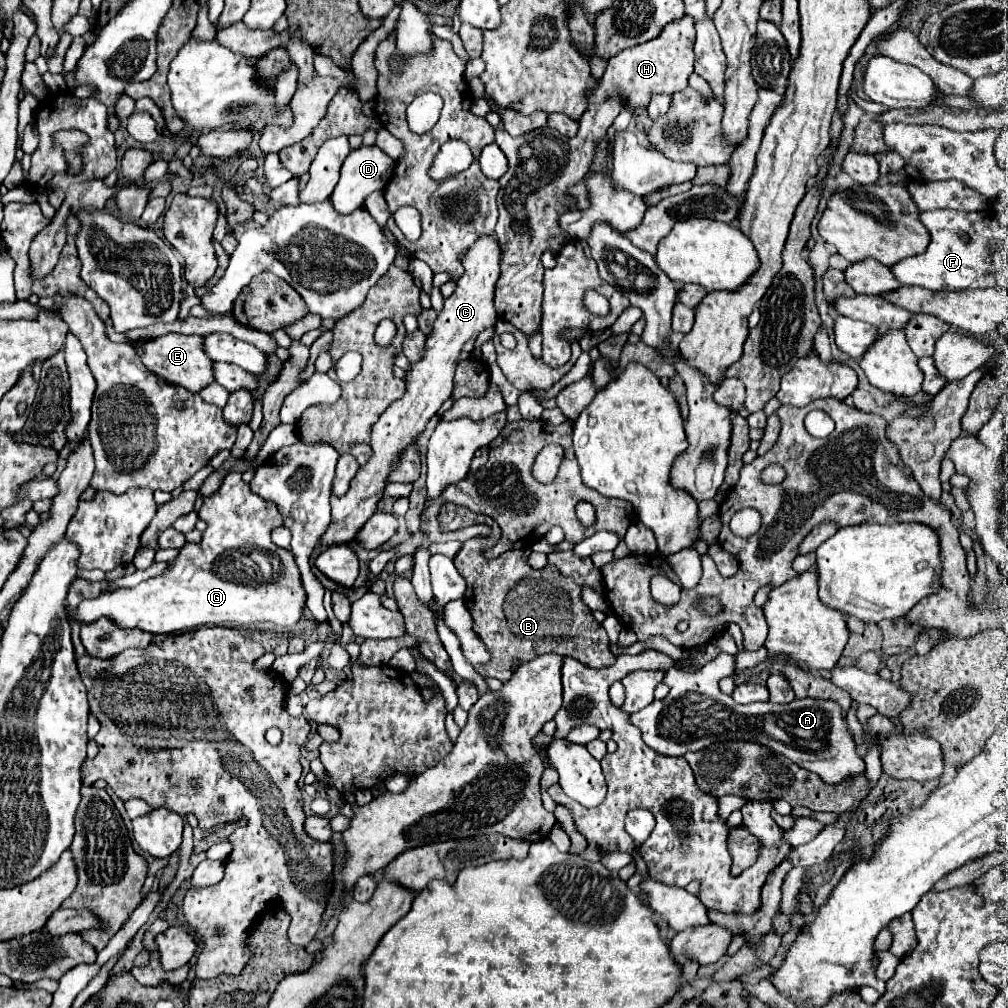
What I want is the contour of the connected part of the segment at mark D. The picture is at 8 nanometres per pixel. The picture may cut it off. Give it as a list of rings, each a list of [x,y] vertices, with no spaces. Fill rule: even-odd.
[[[362,146],[358,150],[354,150],[350,154],[350,158],[344,160],[340,182],[336,184],[336,188],[330,196],[330,202],[332,202],[334,210],[338,210],[338,214],[352,214],[356,208],[360,208],[364,204],[364,200],[370,192],[382,190],[388,184],[388,180],[392,176],[392,170],[394,170],[394,160],[390,156],[386,156],[380,148]]]

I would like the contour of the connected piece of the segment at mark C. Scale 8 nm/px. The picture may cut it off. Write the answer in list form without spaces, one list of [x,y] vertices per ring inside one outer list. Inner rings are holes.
[[[482,236],[480,240],[476,240],[476,244],[462,258],[466,272],[460,280],[456,280],[454,294],[444,300],[444,308],[432,324],[432,334],[426,336],[424,356],[408,370],[404,370],[406,390],[402,398],[394,400],[372,426],[372,458],[364,466],[360,466],[358,474],[350,482],[350,490],[344,496],[330,496],[332,520],[326,528],[326,534],[322,534],[320,538],[322,546],[348,544],[356,536],[364,522],[376,512],[378,502],[384,496],[388,474],[392,472],[394,462],[404,454],[410,444],[416,442],[416,438],[424,432],[426,424],[438,412],[444,400],[452,396],[456,364],[472,354],[476,336],[484,328],[496,324],[498,314],[494,310],[494,286],[500,276],[500,258],[502,250],[494,236]]]

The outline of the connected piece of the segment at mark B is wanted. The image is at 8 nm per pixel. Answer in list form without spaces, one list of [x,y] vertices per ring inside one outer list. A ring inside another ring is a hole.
[[[478,516],[476,522],[488,524],[492,534],[488,538],[472,538],[464,542],[454,558],[458,572],[468,584],[464,602],[472,616],[472,628],[490,654],[490,662],[486,662],[486,666],[476,666],[474,670],[484,678],[492,676],[506,682],[512,674],[510,662],[524,664],[548,652],[576,658],[590,668],[606,668],[614,664],[608,636],[598,630],[592,610],[582,602],[580,586],[572,578],[562,576],[556,566],[548,564],[542,570],[534,570],[528,564],[528,548],[508,550],[494,560],[486,560],[482,552],[500,540],[502,530],[488,516]]]

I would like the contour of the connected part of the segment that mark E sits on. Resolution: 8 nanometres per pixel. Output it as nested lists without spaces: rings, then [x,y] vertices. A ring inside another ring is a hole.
[[[166,334],[154,340],[148,340],[142,344],[142,362],[164,380],[178,384],[190,392],[200,392],[202,388],[210,386],[214,382],[214,362],[206,354],[202,346],[202,336],[192,334]]]

